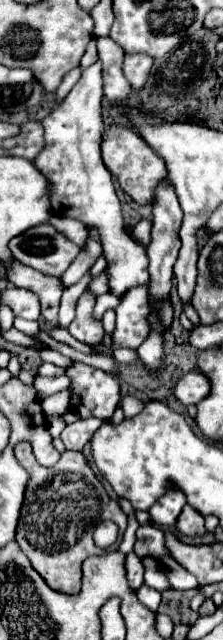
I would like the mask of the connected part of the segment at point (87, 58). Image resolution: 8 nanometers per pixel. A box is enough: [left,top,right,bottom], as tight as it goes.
[80,38,98,68]

